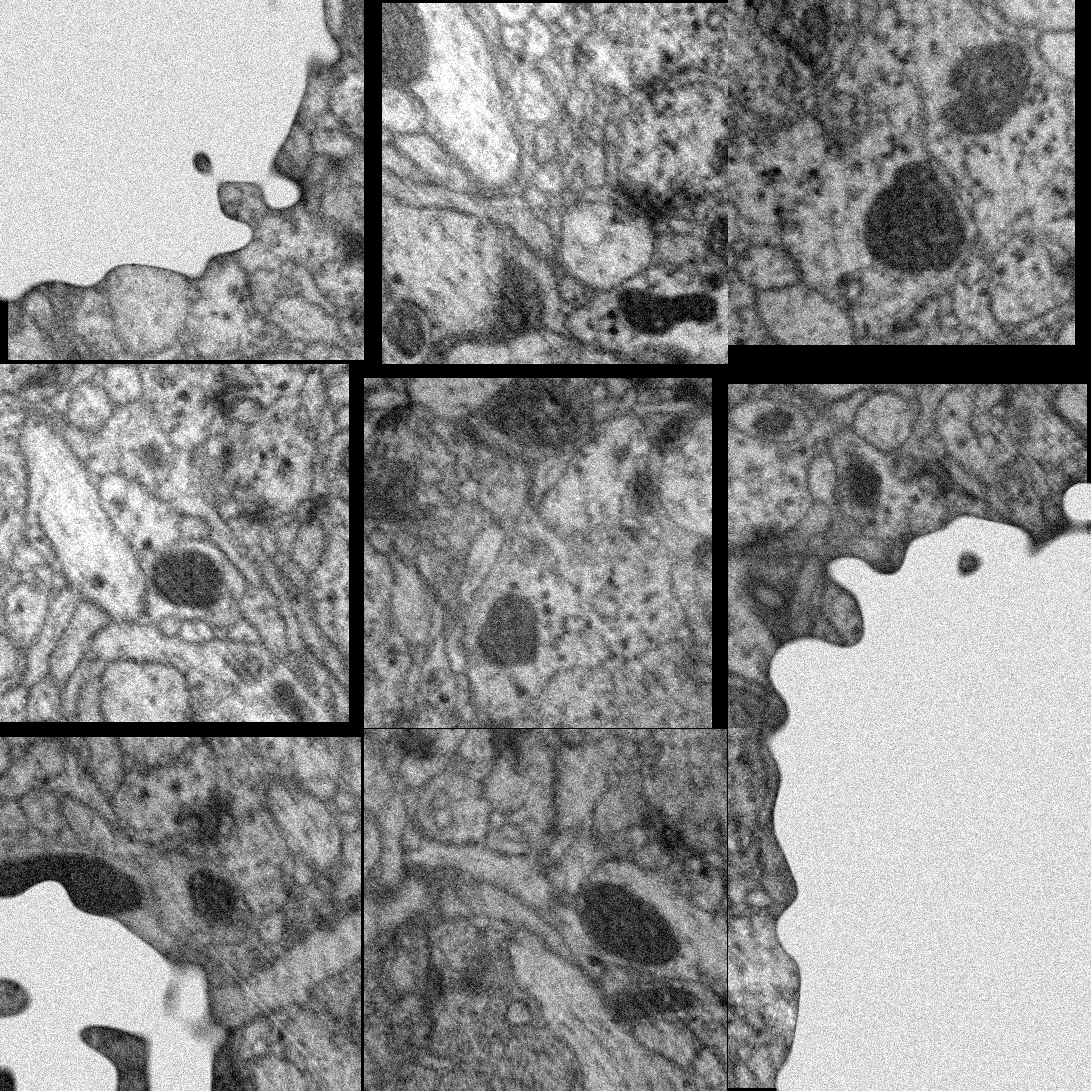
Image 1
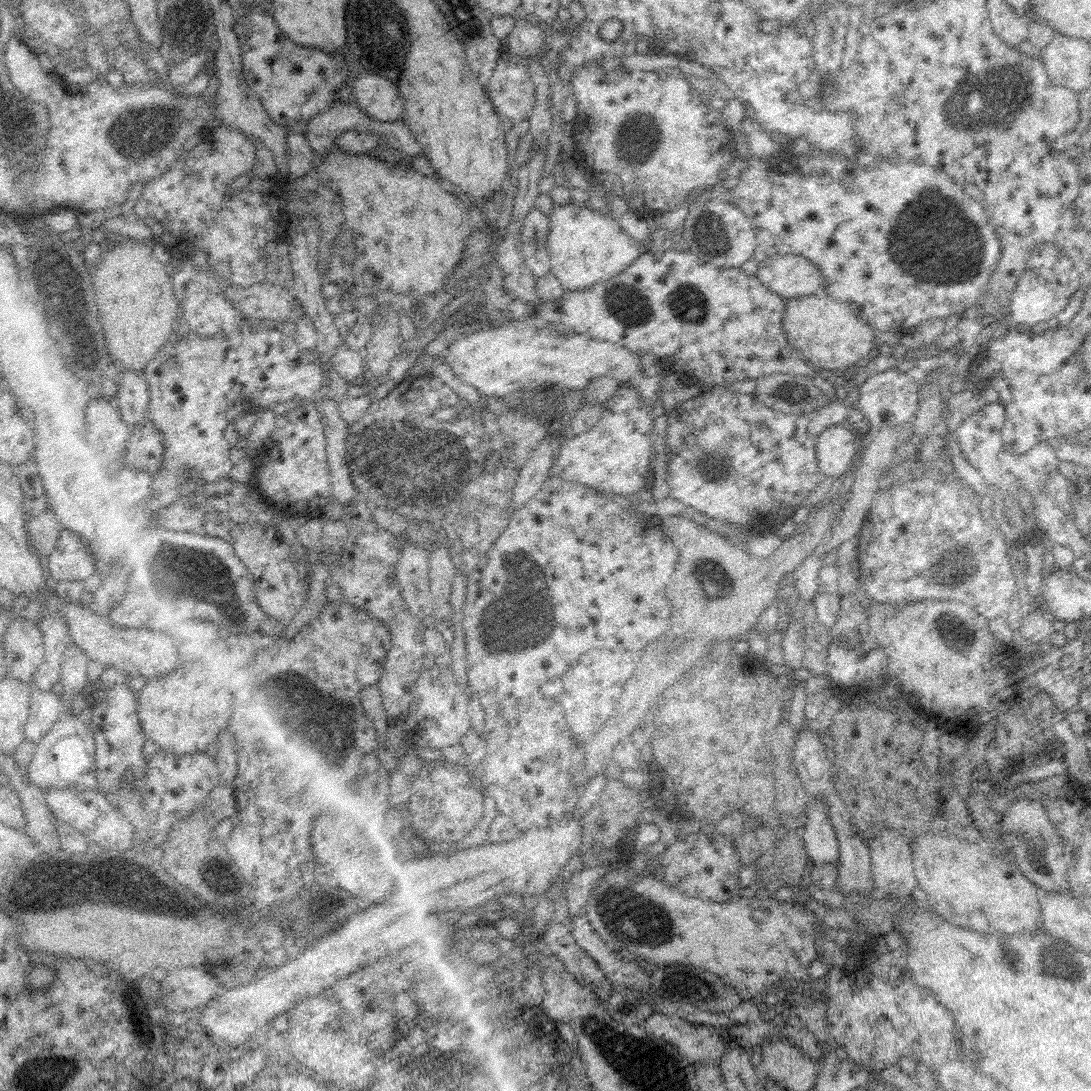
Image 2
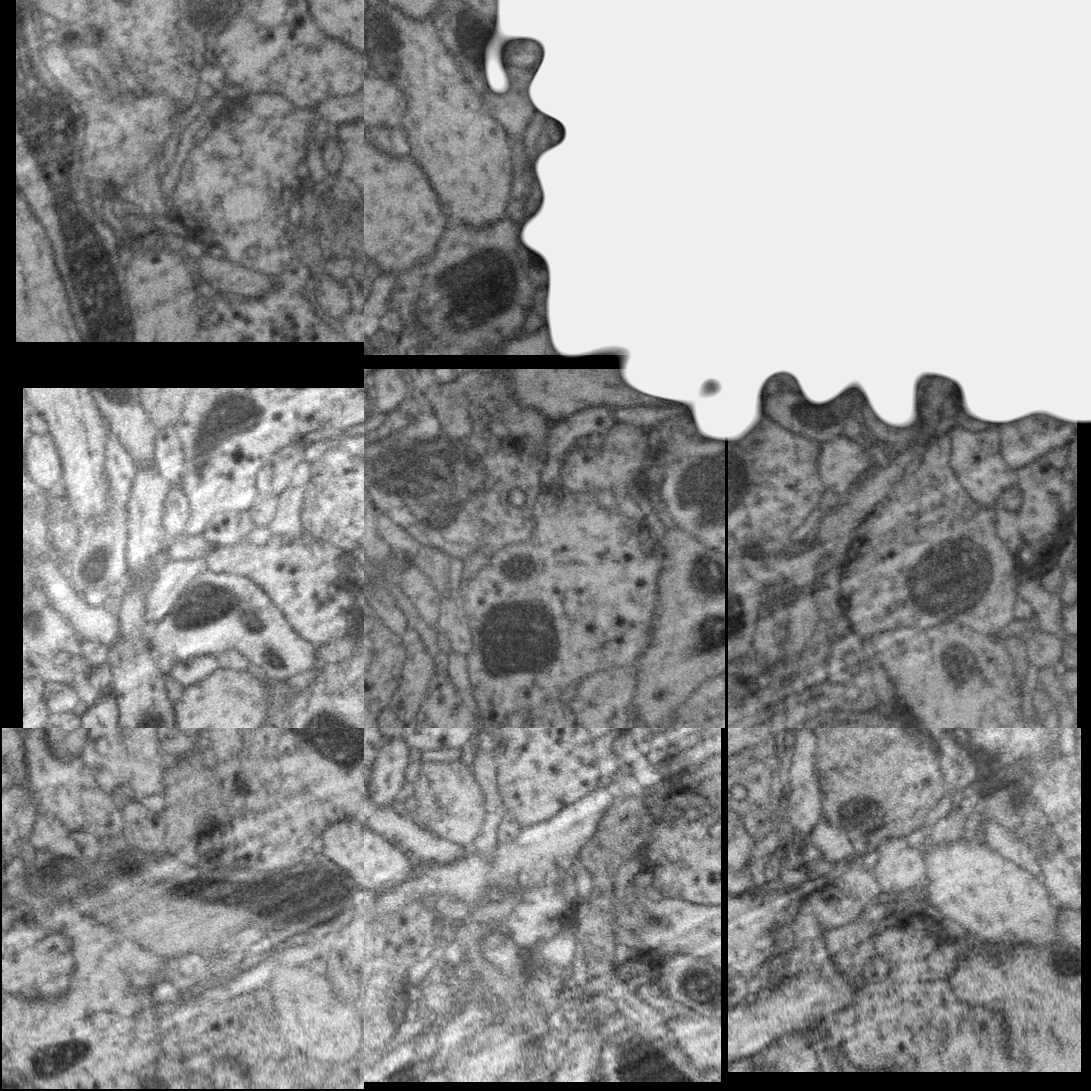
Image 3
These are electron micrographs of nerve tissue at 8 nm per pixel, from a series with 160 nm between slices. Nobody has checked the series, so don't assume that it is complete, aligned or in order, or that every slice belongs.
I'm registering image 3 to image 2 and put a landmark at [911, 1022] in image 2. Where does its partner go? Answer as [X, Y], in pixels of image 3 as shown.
[908, 1012]

